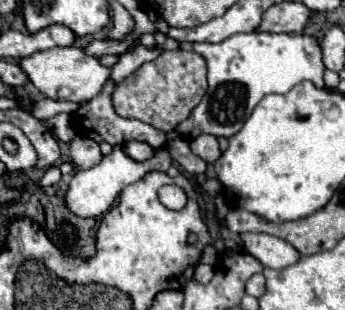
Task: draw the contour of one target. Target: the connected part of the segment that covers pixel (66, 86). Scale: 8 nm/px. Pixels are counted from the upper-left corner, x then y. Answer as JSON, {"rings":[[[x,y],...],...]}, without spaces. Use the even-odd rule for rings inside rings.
{"rings":[[[53,47],[47,51],[37,51],[29,57],[19,59],[19,67],[45,97],[55,101],[75,101],[75,103],[87,103],[89,99],[99,95],[103,83],[111,75],[111,69],[103,67],[97,57],[85,55],[85,51],[79,47]]]}

